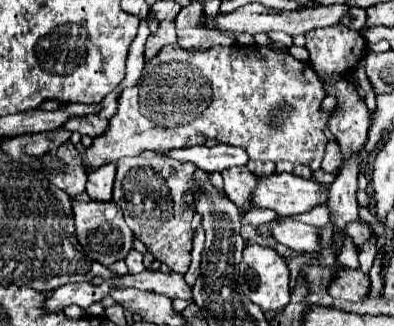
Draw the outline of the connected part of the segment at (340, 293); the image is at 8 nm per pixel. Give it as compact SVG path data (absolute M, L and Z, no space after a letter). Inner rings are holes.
M341 269L333 277L333 281L327 287L327 293L335 299L345 301L361 301L369 293L369 275L365 275L361 269Z

